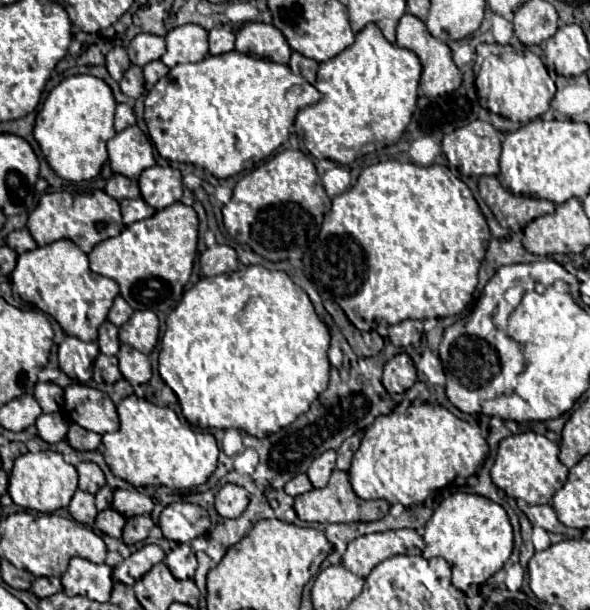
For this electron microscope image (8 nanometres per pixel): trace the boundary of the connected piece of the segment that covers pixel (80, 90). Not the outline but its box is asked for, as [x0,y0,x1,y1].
[34,76,116,180]

